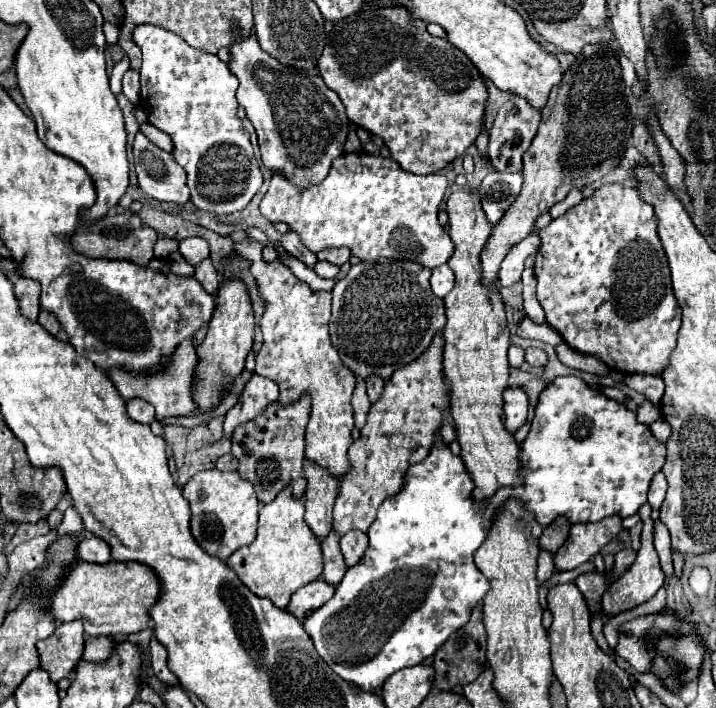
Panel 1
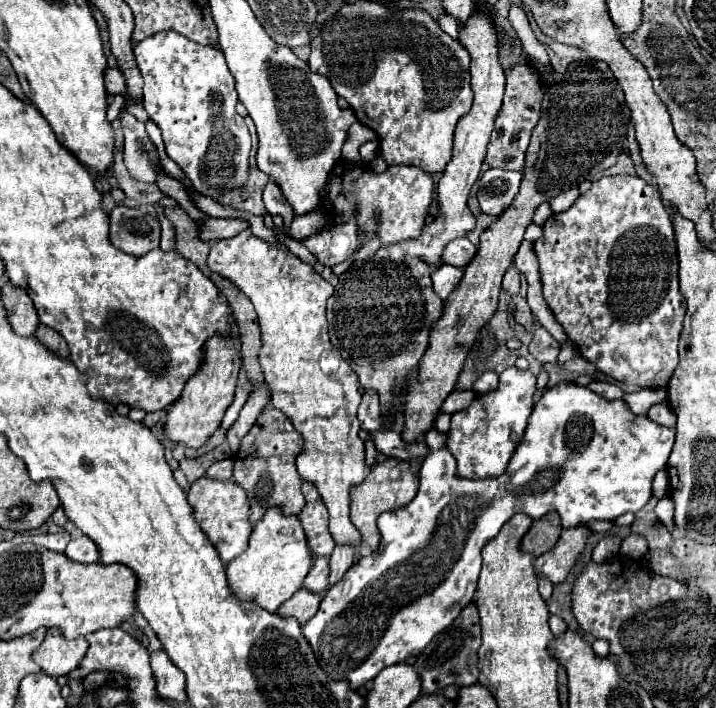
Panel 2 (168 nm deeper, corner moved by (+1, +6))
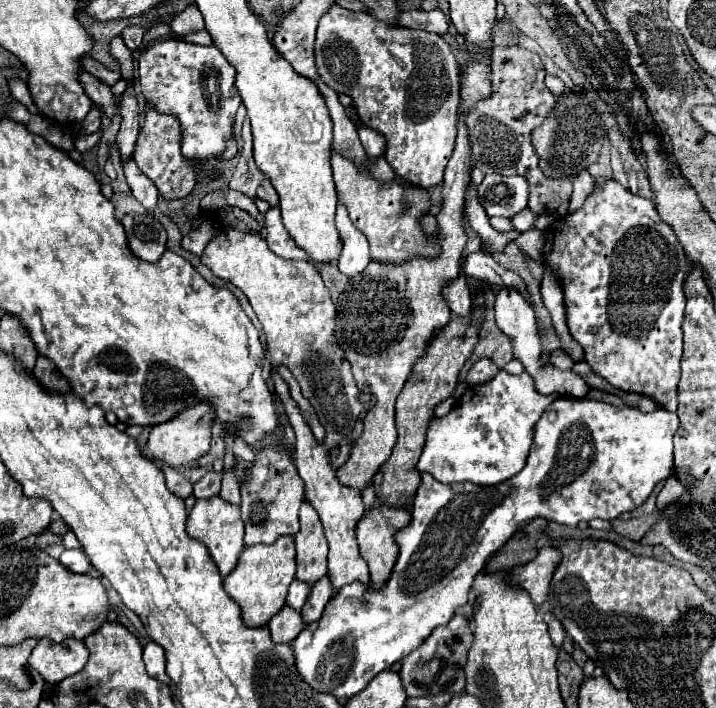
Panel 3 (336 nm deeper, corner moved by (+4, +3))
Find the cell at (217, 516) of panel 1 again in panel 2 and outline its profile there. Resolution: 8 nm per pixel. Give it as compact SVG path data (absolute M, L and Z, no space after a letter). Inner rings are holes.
M203 476L195 480L187 492L189 504L195 508L195 520L205 532L205 536L211 540L211 544L217 548L223 564L239 556L249 542L251 536L251 522L249 522L249 500L243 488L239 484L233 484L233 480L215 480L209 476Z

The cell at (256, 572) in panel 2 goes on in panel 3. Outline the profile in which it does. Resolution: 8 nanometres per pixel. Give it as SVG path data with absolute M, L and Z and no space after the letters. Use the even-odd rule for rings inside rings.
M280 537L272 545L246 547L238 559L236 569L224 579L224 589L240 605L242 621L246 627L264 627L284 607L284 599L294 577L296 577L294 539Z

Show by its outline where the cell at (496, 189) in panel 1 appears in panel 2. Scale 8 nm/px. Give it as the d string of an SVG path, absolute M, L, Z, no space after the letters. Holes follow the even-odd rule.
M491 168L479 178L479 204L485 214L499 216L505 208L509 208L511 200L515 198L519 184L521 184L521 172Z

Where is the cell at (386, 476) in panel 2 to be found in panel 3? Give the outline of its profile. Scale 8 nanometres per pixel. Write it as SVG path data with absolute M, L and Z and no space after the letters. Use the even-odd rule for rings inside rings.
M376 505L372 509L366 511L366 515L362 517L362 521L356 527L356 537L358 537L358 545L360 545L360 555L362 559L368 563L370 569L370 577L374 587L380 591L384 587L384 583L388 581L388 575L392 573L392 567L398 559L398 547L394 541L396 531L400 531L404 525L410 523L410 513L406 509L400 507L386 507L386 505Z

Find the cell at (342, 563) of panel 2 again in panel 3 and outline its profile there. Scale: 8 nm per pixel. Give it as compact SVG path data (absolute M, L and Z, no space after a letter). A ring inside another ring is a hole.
M328 575L322 577L314 587L312 587L312 593L308 595L308 601L306 605L300 609L300 615L302 615L302 621L304 625L310 625L310 623L316 623L326 607L326 603L330 601L330 595L332 595L332 585L330 585L330 579Z

